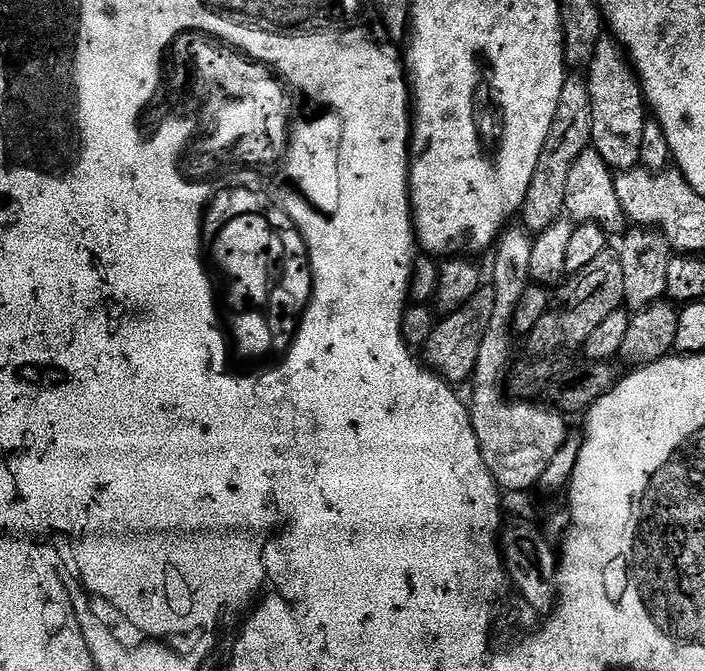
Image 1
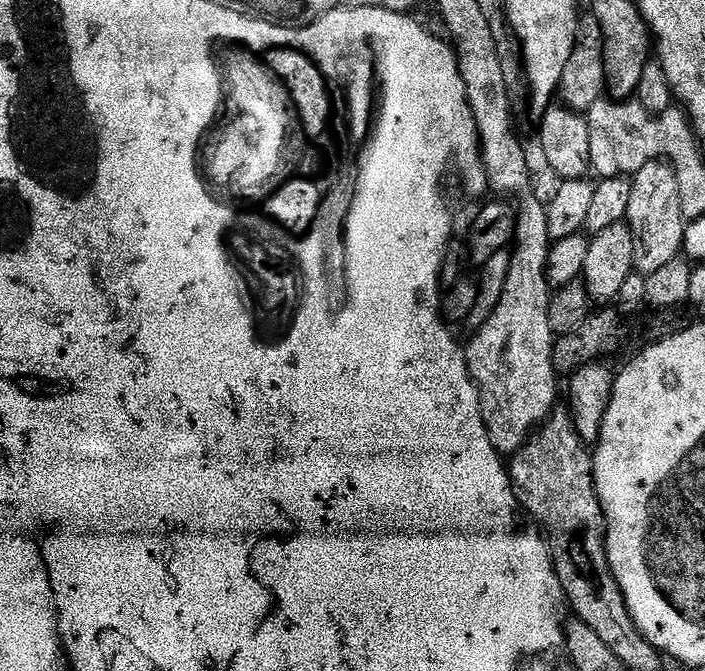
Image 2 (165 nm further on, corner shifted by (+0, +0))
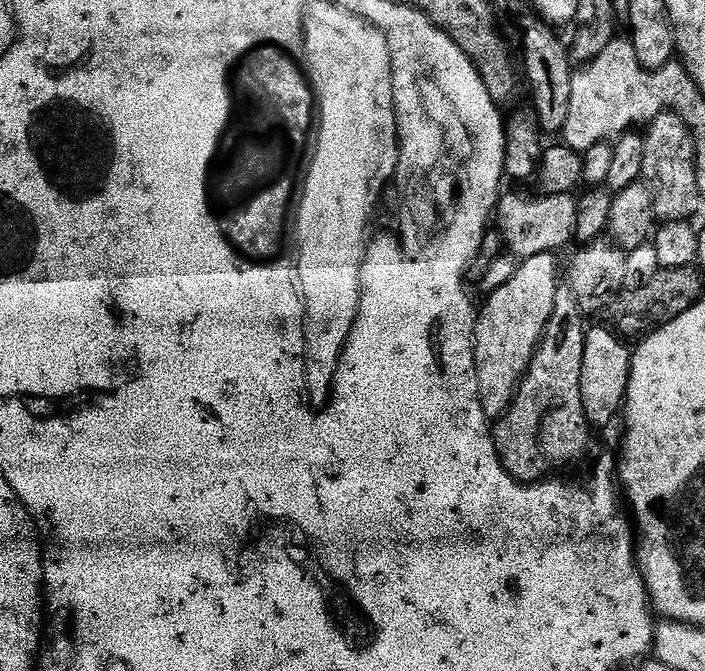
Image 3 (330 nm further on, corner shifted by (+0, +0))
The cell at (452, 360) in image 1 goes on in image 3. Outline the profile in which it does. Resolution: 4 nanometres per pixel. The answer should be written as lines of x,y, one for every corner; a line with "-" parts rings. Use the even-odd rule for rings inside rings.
573,193
546,196
535,200
528,196
524,204
512,204
512,200
500,197
494,210
494,226
502,234
507,253
523,262
538,254
556,252
573,239
577,226
578,200

